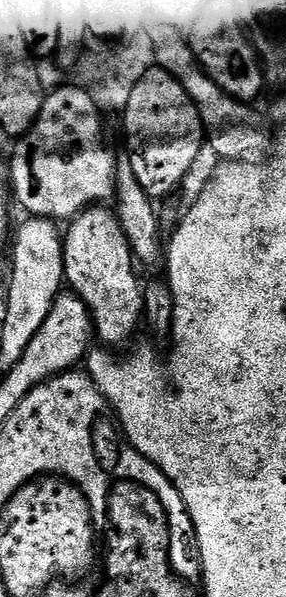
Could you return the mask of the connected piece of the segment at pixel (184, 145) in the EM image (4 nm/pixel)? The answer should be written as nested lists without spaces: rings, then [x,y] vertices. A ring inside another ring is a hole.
[[[147,73],[134,83],[134,90],[130,94],[124,117],[126,117],[126,142],[134,153],[130,158],[130,170],[134,173],[139,188],[143,190],[142,194],[147,199],[158,200],[158,198],[168,197],[185,180],[186,173],[193,168],[202,146],[204,150],[204,131],[198,109],[195,108],[194,101],[190,99],[188,92],[184,92],[180,83],[169,74],[154,73]]]

